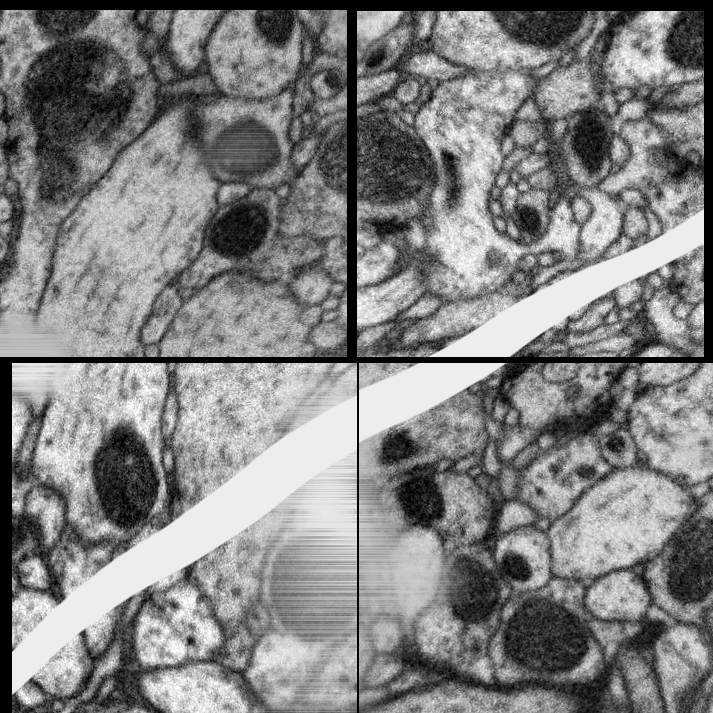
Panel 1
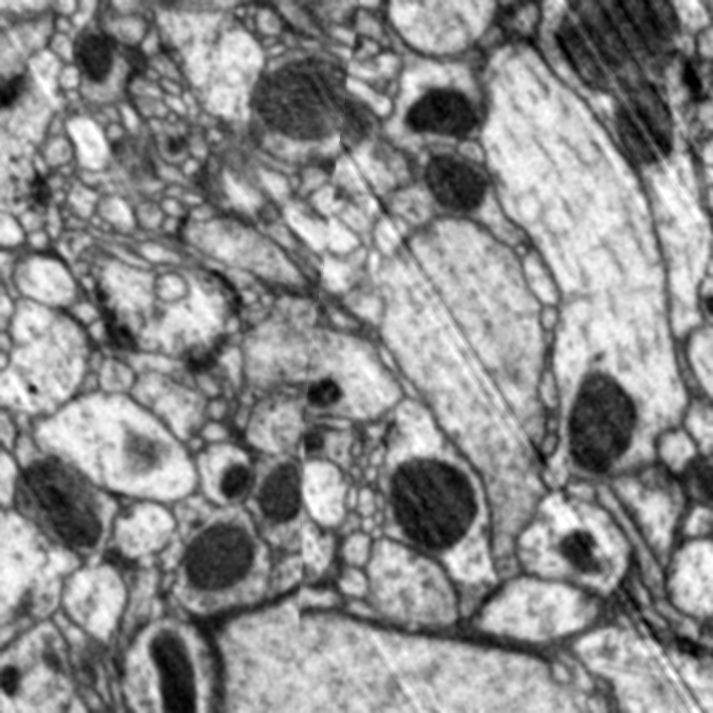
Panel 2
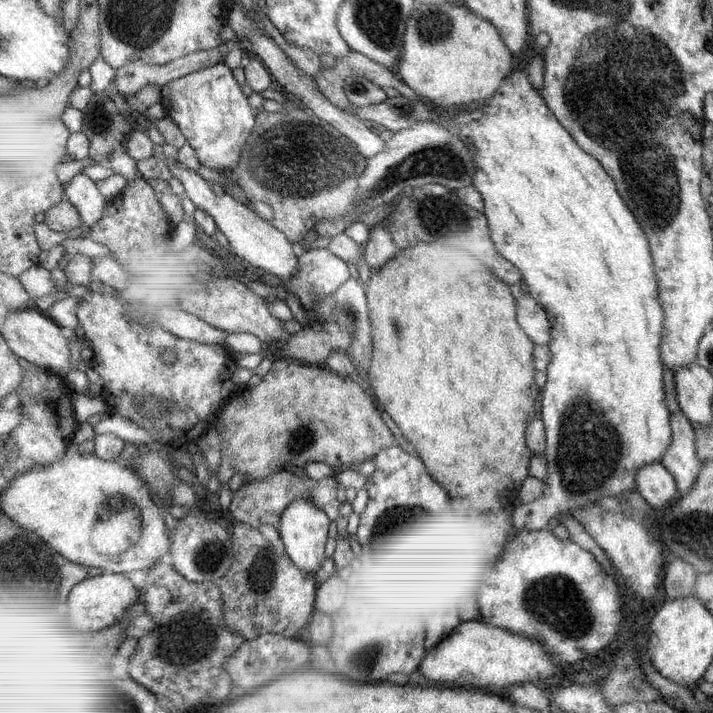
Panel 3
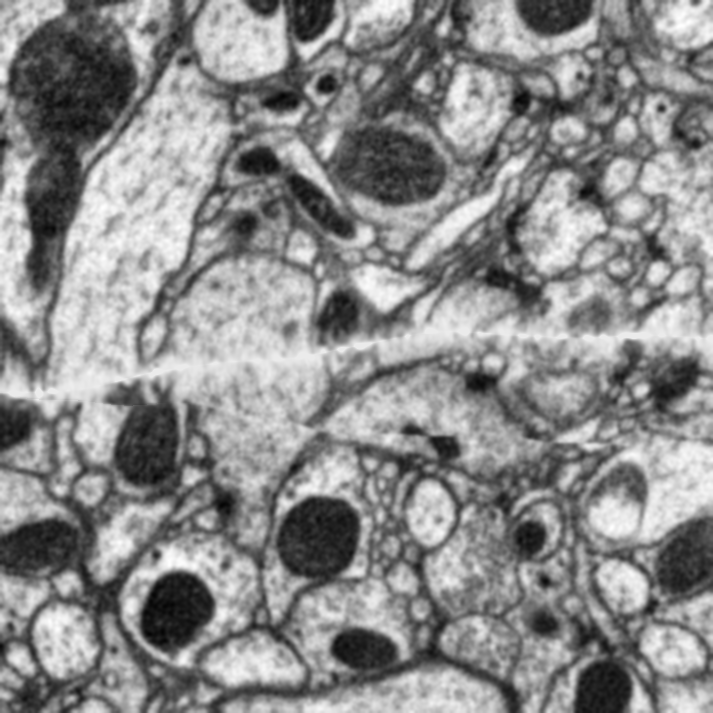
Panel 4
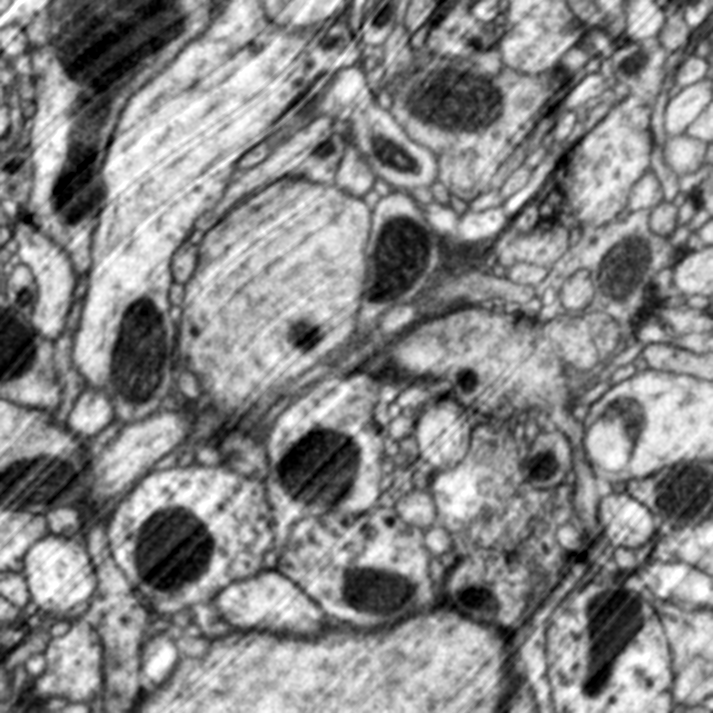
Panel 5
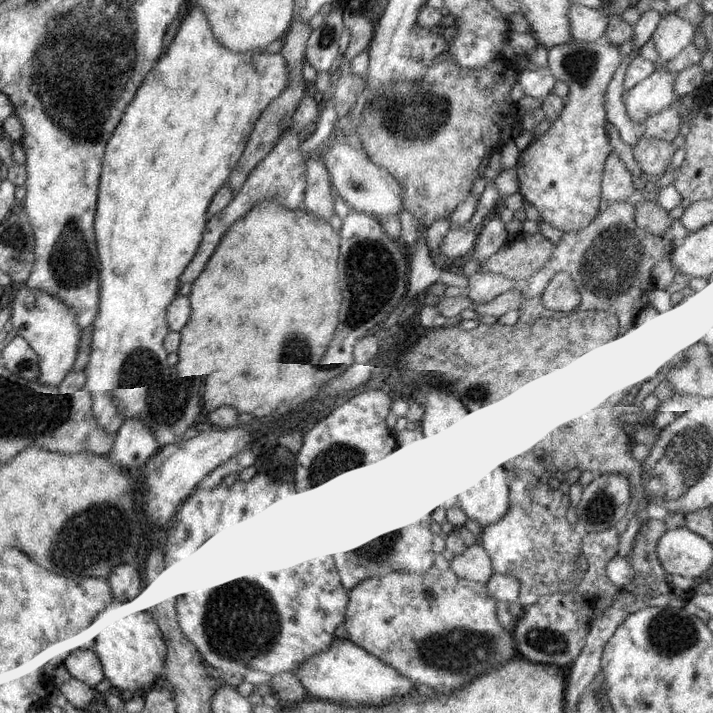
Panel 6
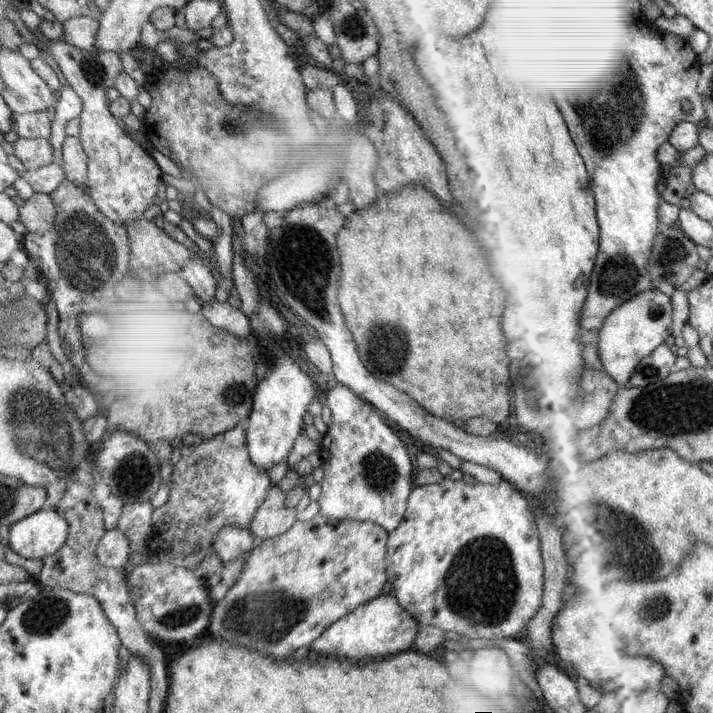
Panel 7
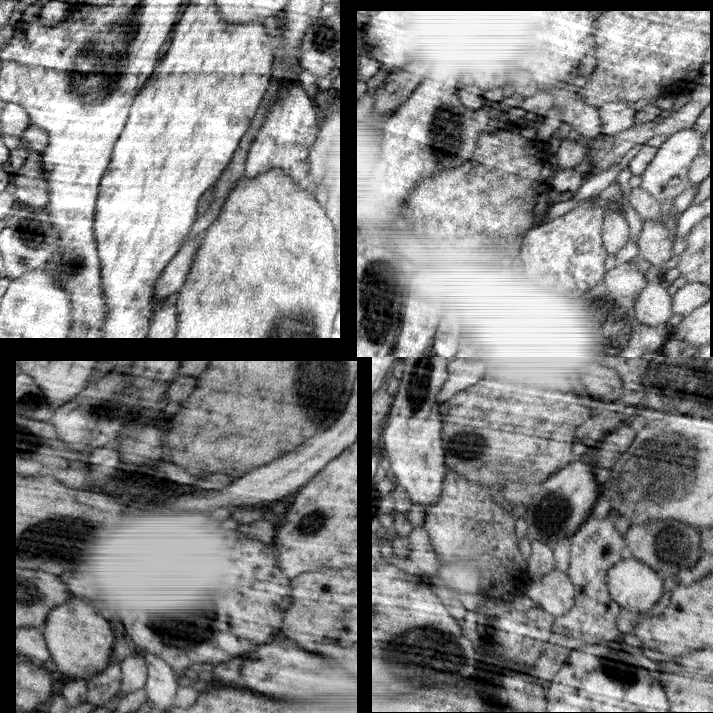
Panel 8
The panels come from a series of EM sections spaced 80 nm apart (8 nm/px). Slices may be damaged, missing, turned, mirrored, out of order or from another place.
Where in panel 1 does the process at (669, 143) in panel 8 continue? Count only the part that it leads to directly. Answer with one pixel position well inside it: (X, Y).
(605, 226)

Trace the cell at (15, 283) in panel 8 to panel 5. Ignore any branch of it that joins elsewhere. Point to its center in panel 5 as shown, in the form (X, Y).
(54, 270)

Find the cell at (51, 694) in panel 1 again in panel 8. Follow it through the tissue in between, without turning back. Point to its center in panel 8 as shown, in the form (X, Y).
(80, 636)

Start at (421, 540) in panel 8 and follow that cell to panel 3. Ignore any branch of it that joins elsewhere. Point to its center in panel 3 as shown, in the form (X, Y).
(329, 596)

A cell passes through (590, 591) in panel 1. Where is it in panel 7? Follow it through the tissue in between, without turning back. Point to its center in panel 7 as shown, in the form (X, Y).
(35, 537)

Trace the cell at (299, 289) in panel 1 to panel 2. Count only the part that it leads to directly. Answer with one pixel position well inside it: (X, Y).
(390, 230)

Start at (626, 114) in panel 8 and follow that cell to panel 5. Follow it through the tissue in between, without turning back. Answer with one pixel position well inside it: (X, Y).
(645, 17)

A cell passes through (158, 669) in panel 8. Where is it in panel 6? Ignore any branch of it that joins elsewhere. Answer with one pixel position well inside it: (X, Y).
(232, 708)

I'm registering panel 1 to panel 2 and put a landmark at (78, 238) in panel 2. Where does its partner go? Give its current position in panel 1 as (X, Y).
(631, 327)

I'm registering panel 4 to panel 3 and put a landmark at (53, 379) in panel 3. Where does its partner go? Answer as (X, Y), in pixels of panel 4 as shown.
(666, 363)

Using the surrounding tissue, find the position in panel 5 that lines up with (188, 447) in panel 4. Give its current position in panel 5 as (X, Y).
(177, 380)

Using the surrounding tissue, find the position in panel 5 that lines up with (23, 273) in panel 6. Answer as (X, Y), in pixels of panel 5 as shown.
(30, 201)

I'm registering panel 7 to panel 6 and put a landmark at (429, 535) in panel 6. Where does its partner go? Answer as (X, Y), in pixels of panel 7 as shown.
(323, 485)

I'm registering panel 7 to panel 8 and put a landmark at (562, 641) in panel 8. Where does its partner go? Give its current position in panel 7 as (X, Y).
(105, 592)

